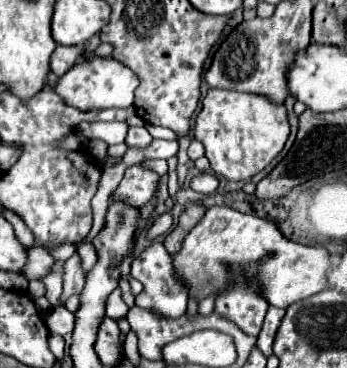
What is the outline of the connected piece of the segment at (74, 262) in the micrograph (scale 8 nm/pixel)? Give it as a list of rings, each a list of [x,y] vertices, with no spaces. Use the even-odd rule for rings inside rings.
[[[75,253],[69,261],[65,261],[63,269],[65,269],[65,273],[63,273],[63,295],[61,295],[61,299],[67,301],[67,297],[79,295],[83,285],[85,285],[85,273],[81,269],[81,257]]]

